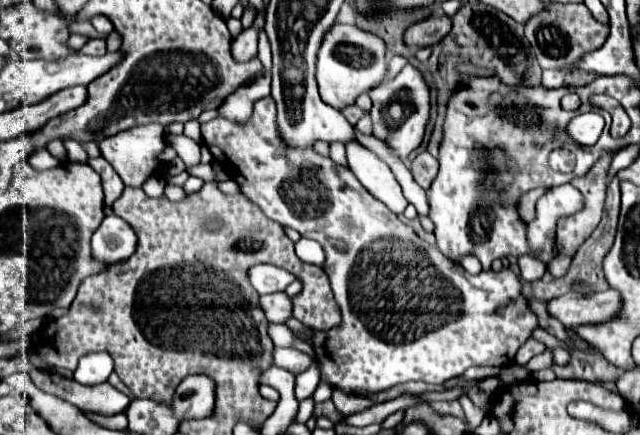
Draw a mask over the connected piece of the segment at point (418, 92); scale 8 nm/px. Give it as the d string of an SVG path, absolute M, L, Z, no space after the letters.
M407 64L393 80L377 86L377 90L369 92L369 96L373 98L373 108L371 108L373 136L387 140L395 148L395 152L405 160L409 152L423 142L425 136L425 126L429 122L429 112L431 112L429 84L415 66Z

